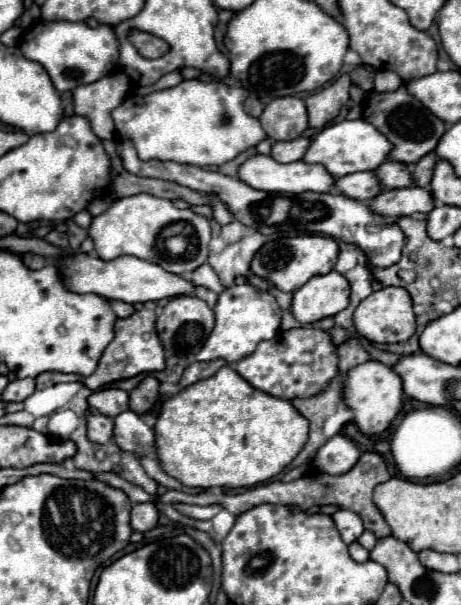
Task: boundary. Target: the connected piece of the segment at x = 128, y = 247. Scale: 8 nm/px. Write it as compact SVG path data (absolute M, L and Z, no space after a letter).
M139 193L139 195L117 199L107 211L93 217L87 233L95 243L97 255L105 261L111 261L111 259L121 257L121 255L135 255L139 259L159 263L157 261L157 251L155 251L157 235L161 233L161 229L165 225L171 225L171 223L177 223L177 221L189 221L195 227L197 237L199 237L201 261L185 261L185 273L189 273L189 271L197 269L201 263L205 263L205 247L211 239L209 219L195 215L191 209L177 209L169 199L159 199L159 197L149 195L149 193Z

